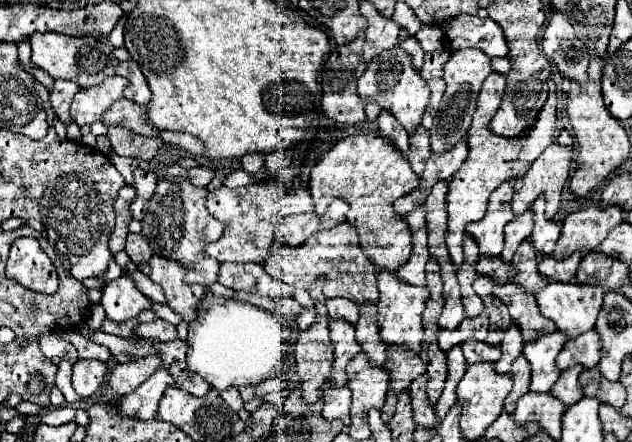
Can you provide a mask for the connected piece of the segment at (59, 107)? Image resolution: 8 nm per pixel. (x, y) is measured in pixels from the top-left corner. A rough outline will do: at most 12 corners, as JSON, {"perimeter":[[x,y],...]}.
{"perimeter":[[55,81],[51,105],[55,115],[69,125],[69,105],[79,87],[73,81]]}

